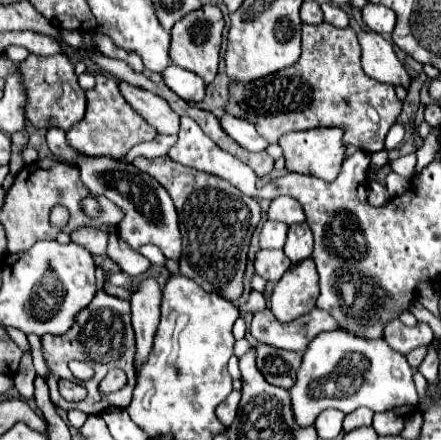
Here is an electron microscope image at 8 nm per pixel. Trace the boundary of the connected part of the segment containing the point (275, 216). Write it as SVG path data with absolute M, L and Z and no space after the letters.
M277 197L277 199L273 199L271 207L267 211L267 217L271 221L283 221L287 225L305 221L305 213L303 213L299 201L293 199L293 197Z

